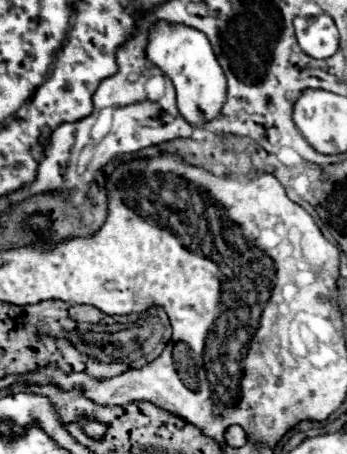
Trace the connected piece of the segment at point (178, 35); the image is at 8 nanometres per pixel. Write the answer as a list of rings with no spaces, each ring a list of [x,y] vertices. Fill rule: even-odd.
[[[160,22],[152,28],[146,46],[148,58],[174,82],[178,94],[178,110],[192,126],[210,122],[220,116],[226,104],[226,74],[216,60],[208,38],[188,26]]]

